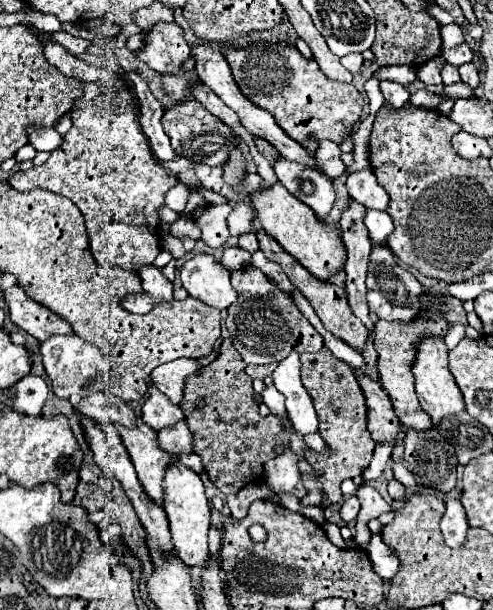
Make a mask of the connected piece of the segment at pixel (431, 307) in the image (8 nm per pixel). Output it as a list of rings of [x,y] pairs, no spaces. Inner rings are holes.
[[[425,293],[423,297],[423,303],[425,303],[425,311],[421,313],[419,319],[415,319],[413,323],[397,323],[397,321],[379,321],[375,325],[375,331],[373,331],[373,345],[377,349],[377,373],[379,373],[379,383],[381,387],[385,389],[385,393],[389,395],[391,399],[391,405],[393,405],[393,411],[399,419],[399,425],[409,431],[427,431],[431,427],[431,419],[429,415],[421,409],[419,401],[417,401],[417,395],[415,395],[415,387],[413,387],[413,375],[411,375],[411,363],[415,359],[415,347],[419,343],[421,337],[427,337],[427,335],[433,335],[433,337],[445,337],[445,333],[449,331],[451,323],[447,323],[445,319],[445,305],[441,303],[441,299],[437,295],[431,295],[431,293]]]

